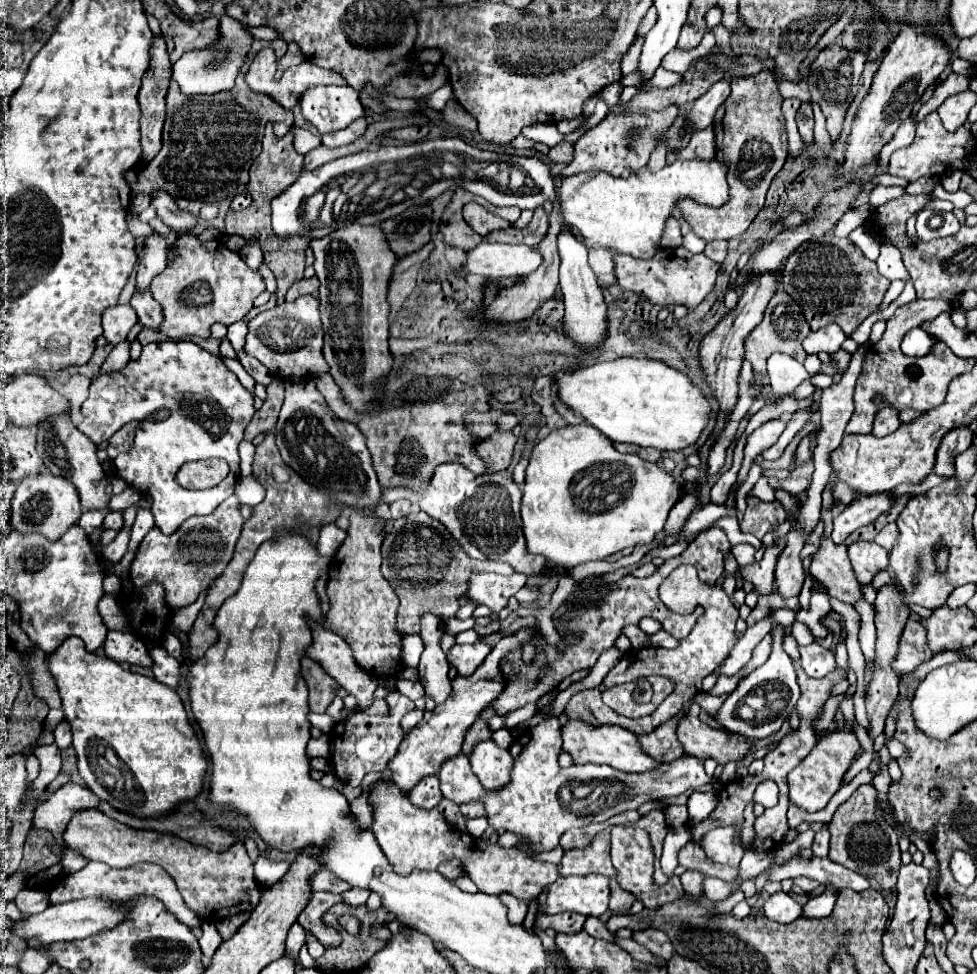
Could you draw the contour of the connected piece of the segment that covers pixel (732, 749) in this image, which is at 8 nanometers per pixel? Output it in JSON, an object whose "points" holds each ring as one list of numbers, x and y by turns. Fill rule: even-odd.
{"points":[[694,703,690,707,690,713,684,715,678,725,678,739,686,753,702,761,714,759,718,765,726,765,730,761,744,759,752,751,752,739,702,723,698,719,698,711,700,707]]}

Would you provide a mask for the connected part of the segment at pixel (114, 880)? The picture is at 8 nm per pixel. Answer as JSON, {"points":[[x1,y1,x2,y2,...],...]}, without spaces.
{"points":[[90,861,84,869,64,875,62,877,62,901,70,901,76,897,102,897,102,899,110,899,110,901,132,901,140,895,152,895,156,899,160,899,168,911,172,911,178,919,184,919,184,923,188,927,198,927,202,925,202,919,184,903,182,895,178,893,178,889,174,887,174,881,168,873,164,873,164,869,160,865,152,865,152,863,138,863,134,867,128,869,114,869,108,867,106,863,98,863,98,861]]}

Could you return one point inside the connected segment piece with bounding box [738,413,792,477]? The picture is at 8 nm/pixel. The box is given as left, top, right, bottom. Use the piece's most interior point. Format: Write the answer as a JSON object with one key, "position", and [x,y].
{"position":[766,435]}

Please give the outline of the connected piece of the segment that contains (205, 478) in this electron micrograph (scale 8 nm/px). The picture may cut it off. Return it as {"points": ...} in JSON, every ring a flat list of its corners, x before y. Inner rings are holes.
{"points":[[206,459,184,463,178,471,178,483,188,489,208,489,216,485,216,477,222,481,228,475,228,463,222,459]]}

